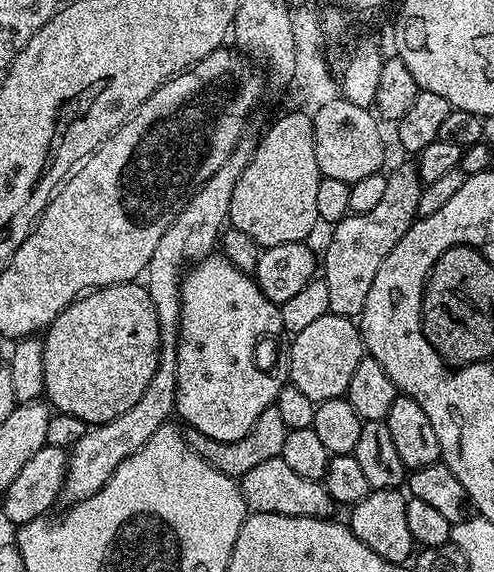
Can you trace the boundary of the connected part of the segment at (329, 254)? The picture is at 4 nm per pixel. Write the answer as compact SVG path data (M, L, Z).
M414 163L403 164L386 173L385 191L378 205L365 214L348 214L330 229L331 241L321 252L321 279L329 286L329 313L333 316L358 318L363 313L365 297L373 286L381 262L389 258L389 250L405 238L405 230L419 216L417 202L425 187Z

